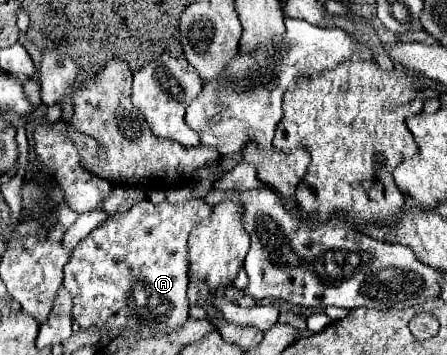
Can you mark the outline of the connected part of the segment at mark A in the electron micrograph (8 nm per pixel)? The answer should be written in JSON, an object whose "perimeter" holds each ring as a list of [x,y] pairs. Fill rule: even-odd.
{"perimeter":[[[190,199],[184,205],[162,201],[158,205],[150,201],[138,201],[126,215],[110,219],[102,227],[96,227],[74,249],[74,257],[64,267],[64,287],[70,291],[74,309],[72,317],[82,329],[100,327],[110,331],[134,331],[144,337],[164,333],[180,327],[188,319],[188,245],[186,239],[194,225],[208,219],[212,207],[204,199]]]}

